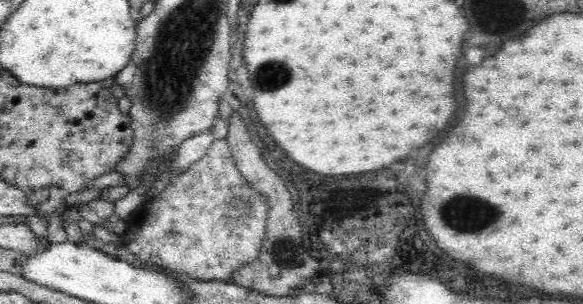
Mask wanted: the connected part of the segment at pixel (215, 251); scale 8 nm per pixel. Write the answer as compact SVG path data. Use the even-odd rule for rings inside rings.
M225 138L214 139L201 160L191 164L157 197L145 200L126 221L128 231L120 242L131 253L159 267L187 273L200 282L227 282L231 270L258 256L257 252L266 232L265 207L243 186L243 179L239 179L239 175L235 174L235 166L231 163L231 149Z

